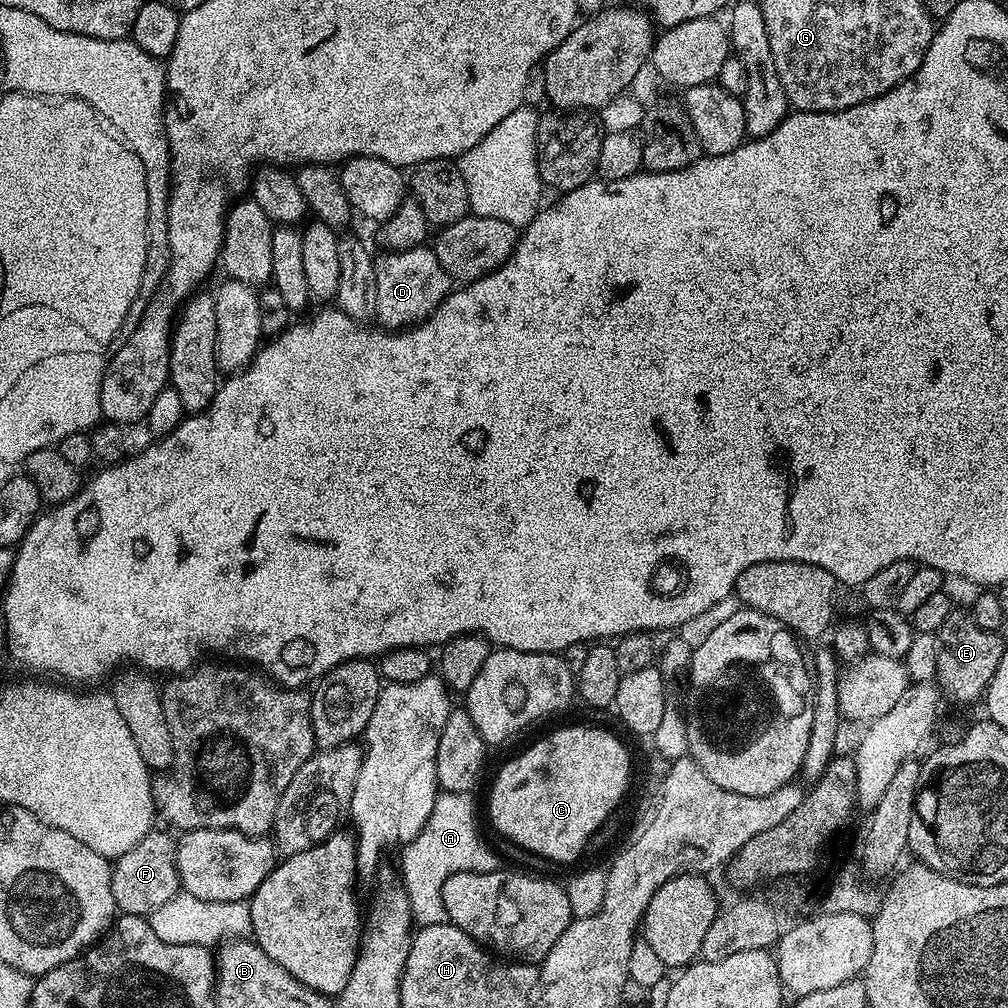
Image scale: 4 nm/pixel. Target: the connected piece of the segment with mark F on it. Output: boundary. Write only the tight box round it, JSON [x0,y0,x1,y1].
[112,830,181,918]

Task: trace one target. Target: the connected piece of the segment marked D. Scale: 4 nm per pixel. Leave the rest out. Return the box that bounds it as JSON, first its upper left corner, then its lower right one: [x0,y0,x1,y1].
[374,247,454,330]

